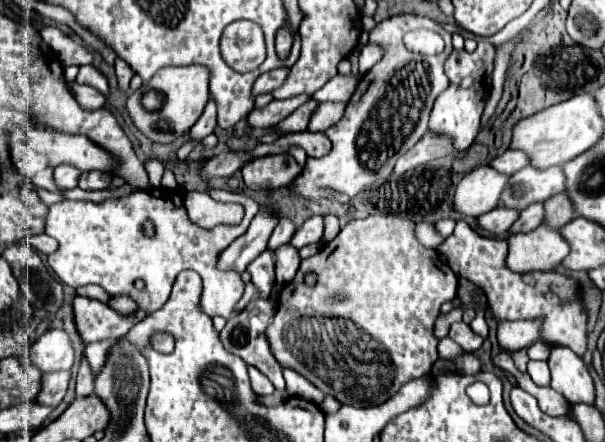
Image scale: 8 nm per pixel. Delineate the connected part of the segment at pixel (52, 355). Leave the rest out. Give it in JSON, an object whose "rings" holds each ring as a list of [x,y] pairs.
{"rings":[[[52,329],[32,345],[28,357],[30,363],[42,373],[68,371],[74,363],[74,349],[62,329]]]}

